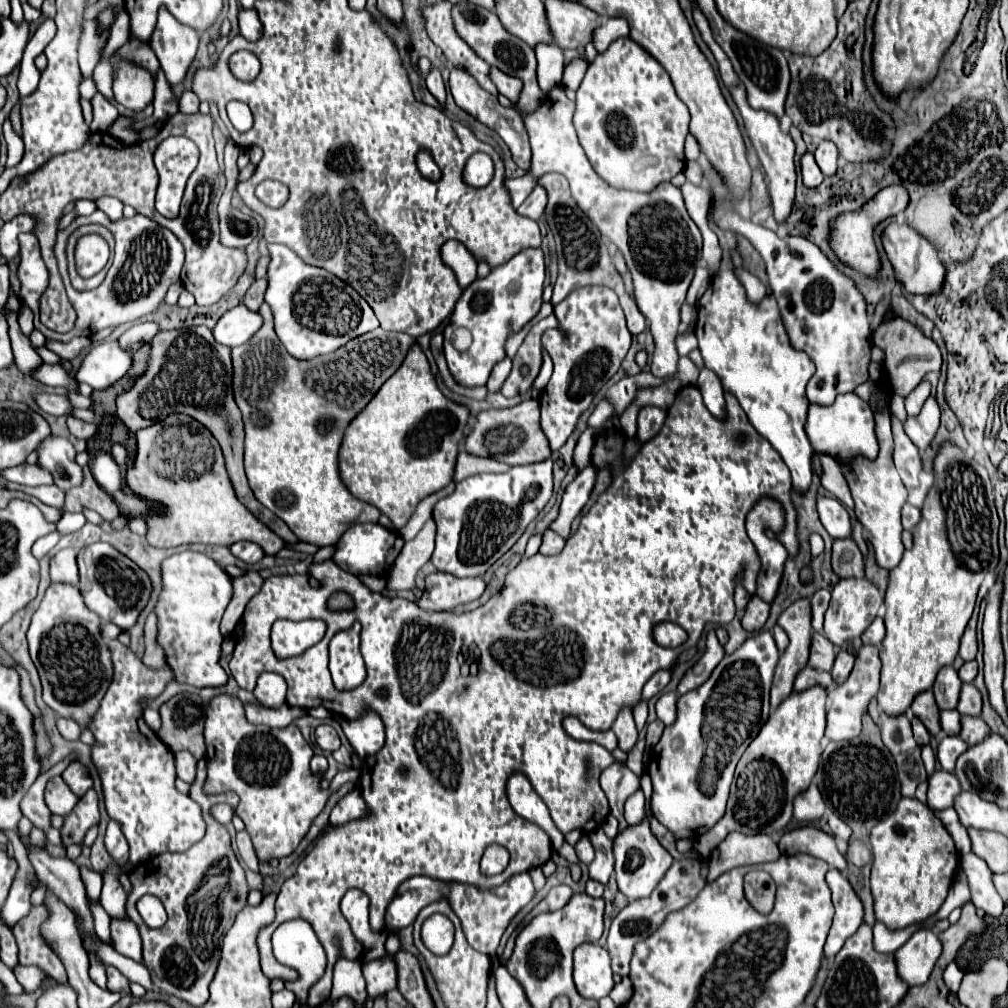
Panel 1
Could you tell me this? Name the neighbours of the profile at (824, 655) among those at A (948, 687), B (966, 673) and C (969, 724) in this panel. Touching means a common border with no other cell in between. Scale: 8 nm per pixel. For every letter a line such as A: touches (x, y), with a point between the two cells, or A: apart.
A: apart
B: apart
C: apart

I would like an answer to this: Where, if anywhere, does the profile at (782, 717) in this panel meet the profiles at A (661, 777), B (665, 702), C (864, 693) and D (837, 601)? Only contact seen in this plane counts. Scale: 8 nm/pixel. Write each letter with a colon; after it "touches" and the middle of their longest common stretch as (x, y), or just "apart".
A: touches (750, 742)
B: apart
C: touches (826, 716)
D: apart

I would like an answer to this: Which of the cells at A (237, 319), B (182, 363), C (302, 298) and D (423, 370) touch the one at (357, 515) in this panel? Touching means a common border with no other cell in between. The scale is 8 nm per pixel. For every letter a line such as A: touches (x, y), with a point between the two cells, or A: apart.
A: touches (255, 333)
B: touches (243, 456)
C: touches (314, 356)
D: touches (348, 427)

